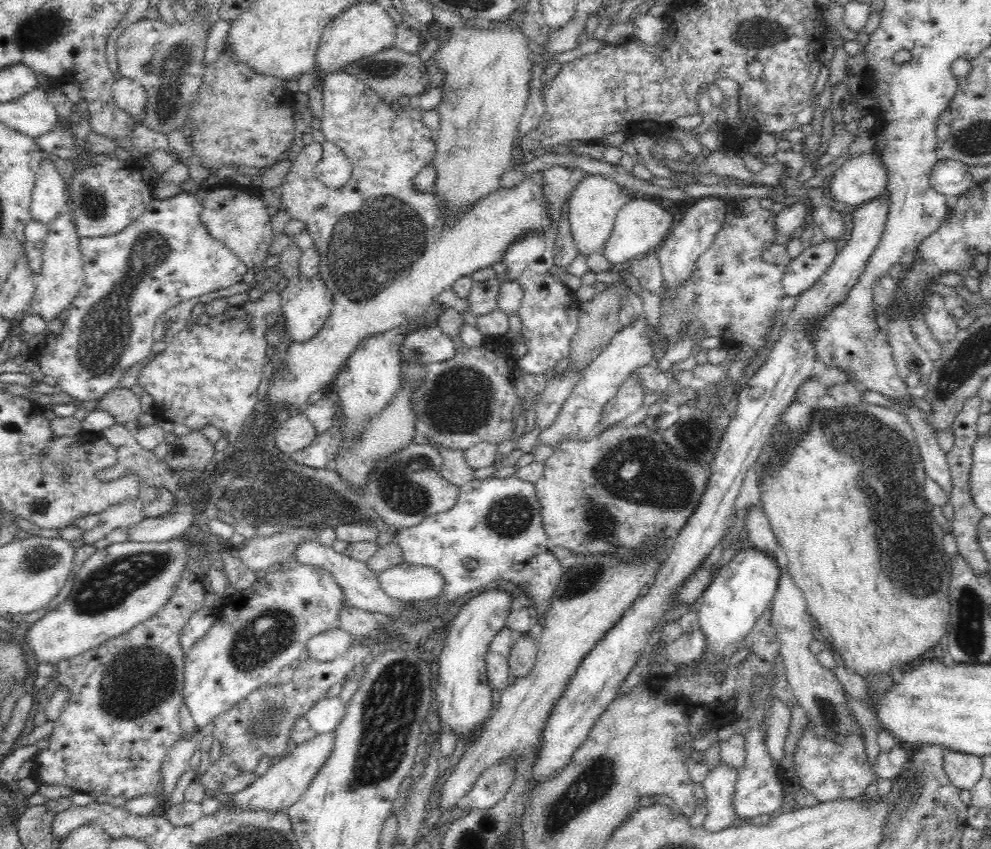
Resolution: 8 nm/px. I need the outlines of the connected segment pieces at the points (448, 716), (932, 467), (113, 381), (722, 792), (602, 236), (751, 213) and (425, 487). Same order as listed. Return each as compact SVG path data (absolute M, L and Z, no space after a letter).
M483 590L461 606L460 612L448 626L448 637L439 655L436 686L439 718L441 726L455 728L455 732L462 734L466 740L493 709L492 688L485 667L486 651L498 630L508 624L512 602L510 594L504 591Z
M902 406L898 408L898 411L906 415L908 423L912 425L920 449L925 476L936 481L949 497L952 492L952 475L947 454L940 449L936 442L936 432L925 421L925 414L914 409L914 406L909 409Z
M178 193L166 199L154 198L148 204L144 213L140 214L136 221L119 233L103 237L80 238L80 252L82 253L84 269L83 285L80 286L78 294L68 306L69 315L63 322L62 330L58 334L54 333L54 337L48 338L41 347L30 349L27 354L28 357L38 363L38 377L52 376L60 384L64 394L68 394L68 396L78 401L96 400L111 388L118 387L118 379L130 366L153 356L152 345L155 340L152 337L152 331L154 330L154 323L161 314L164 314L172 306L180 304L180 302L186 302L190 298L200 297L202 294L210 294L210 292L216 292L216 290L222 290L222 288L228 288L232 284L241 282L242 276L246 274L247 266L228 247L210 236L204 224L200 223L200 210L202 210L200 197L192 193Z
M720 759L702 780L708 799L708 815L702 825L709 832L729 828L732 820L737 818L732 810L731 800L738 772L739 769L726 765Z
M585 174L574 187L569 198L569 216L571 234L577 250L590 254L599 252L605 245L606 239L616 222L617 213L630 200L622 193L620 184L614 178L600 174Z
M758 197L746 199L726 199L726 219L722 230L718 230L712 246L708 247L696 261L690 278L684 286L665 290L661 300L661 316L659 325L661 331L675 342L678 332L689 322L689 333L694 337L694 331L703 326L708 336L722 337L722 346L726 349L735 340L742 341L746 348L758 349L766 344L765 337L776 327L780 320L778 310L785 292L781 283L782 274L786 266L776 265L764 260L763 252L776 237L774 228L774 214L760 206Z
M410 441L403 449L392 451L373 464L365 491L372 496L374 509L386 523L398 528L415 525L424 517L447 511L455 505L459 487L441 476L442 464L442 455L430 443Z

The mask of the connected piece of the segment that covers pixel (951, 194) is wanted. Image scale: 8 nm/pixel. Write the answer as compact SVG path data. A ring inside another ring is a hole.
M939 159L931 170L931 187L949 199L956 199L975 184L968 165L950 159Z

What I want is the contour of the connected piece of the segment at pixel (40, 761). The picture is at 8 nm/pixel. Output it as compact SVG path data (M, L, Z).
M186 566L178 578L174 594L152 618L96 648L56 664L57 684L69 688L71 698L68 706L55 720L53 731L49 734L48 747L39 750L32 758L32 776L36 782L40 785L67 786L75 792L94 797L107 794L129 799L159 791L164 759L183 733L179 711L183 704L185 653L179 642L184 624L192 614L204 607L206 591L199 578L196 572Z

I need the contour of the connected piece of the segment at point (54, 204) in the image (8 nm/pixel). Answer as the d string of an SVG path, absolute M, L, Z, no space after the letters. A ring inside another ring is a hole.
M44 154L35 173L30 209L33 218L48 226L48 222L56 220L68 204L67 180L60 175L55 159L49 154Z

